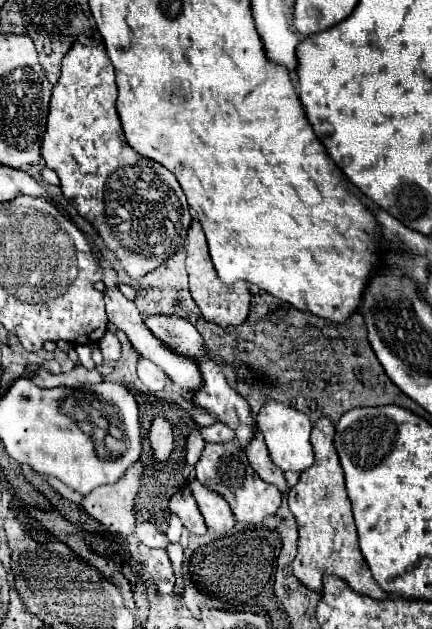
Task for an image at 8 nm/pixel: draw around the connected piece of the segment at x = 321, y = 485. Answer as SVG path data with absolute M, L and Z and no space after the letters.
M320 417L314 423L312 447L314 465L300 473L300 481L288 493L288 505L292 515L296 517L300 531L298 555L292 563L292 571L308 589L316 593L322 593L324 575L336 575L340 579L346 579L362 595L386 599L388 593L374 581L358 547L358 533L346 495L346 479L338 453L334 449L334 423L328 417Z

